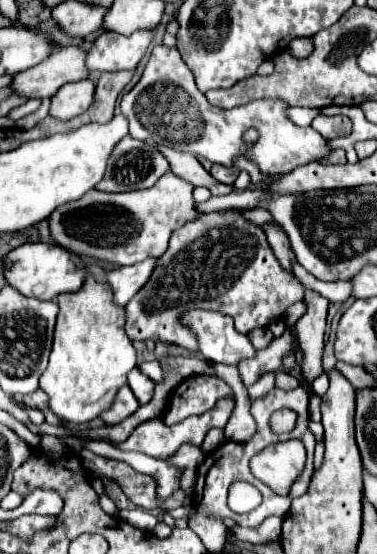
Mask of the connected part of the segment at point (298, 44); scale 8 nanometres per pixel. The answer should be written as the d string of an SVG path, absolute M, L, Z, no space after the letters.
M294 39L294 41L288 45L288 53L290 53L292 57L298 57L298 59L308 57L308 55L312 53L312 49L314 49L312 39Z

